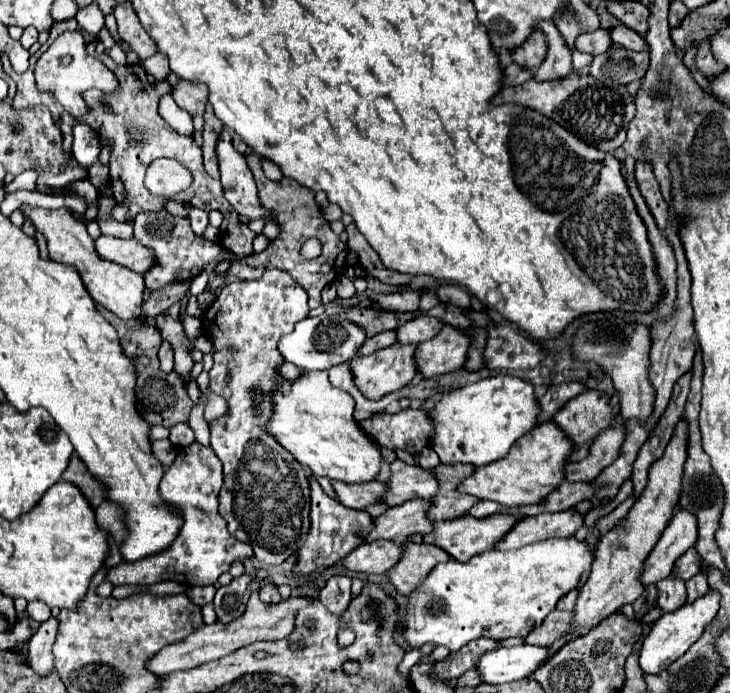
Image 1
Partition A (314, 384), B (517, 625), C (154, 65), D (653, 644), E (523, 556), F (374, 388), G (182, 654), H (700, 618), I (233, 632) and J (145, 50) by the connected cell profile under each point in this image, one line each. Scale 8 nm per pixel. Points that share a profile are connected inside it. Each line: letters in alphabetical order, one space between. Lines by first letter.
A
B E
C
D H
F
G I
J

